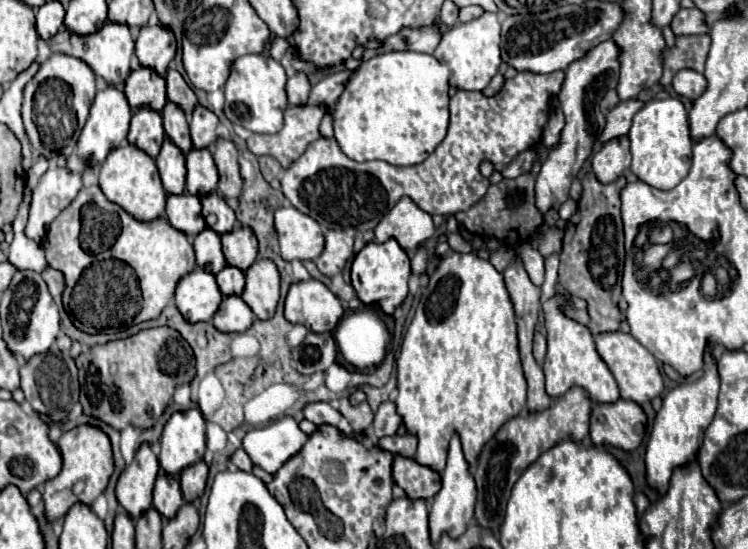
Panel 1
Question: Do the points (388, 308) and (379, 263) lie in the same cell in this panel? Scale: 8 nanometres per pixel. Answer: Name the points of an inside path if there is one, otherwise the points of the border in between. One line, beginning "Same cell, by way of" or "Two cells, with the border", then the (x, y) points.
Same cell, by way of (401, 290)

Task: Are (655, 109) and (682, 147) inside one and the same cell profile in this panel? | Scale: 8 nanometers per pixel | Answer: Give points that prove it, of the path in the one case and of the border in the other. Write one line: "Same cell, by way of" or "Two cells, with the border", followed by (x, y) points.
Same cell, by way of (662, 110), (667, 141)

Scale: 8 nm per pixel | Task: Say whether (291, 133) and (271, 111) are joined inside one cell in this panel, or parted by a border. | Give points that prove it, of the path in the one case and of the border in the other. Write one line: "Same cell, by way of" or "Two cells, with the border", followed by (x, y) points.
Two cells, with the border (251, 134), (256, 133), (272, 135), (276, 134), (276, 132), (279, 132), (283, 128), (284, 110), (289, 105)

